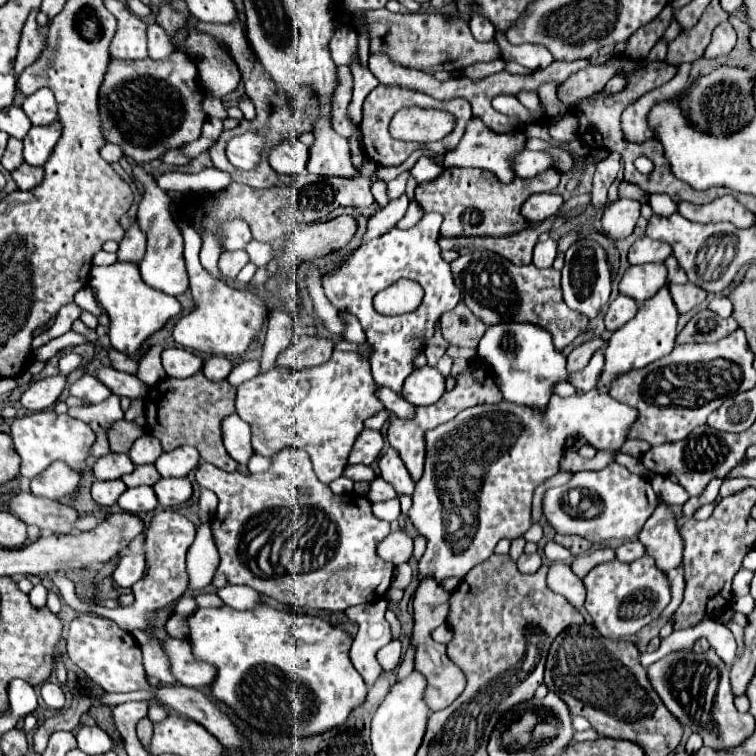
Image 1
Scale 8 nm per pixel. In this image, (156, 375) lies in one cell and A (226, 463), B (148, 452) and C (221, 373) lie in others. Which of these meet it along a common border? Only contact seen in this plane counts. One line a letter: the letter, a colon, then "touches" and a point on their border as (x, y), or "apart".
A: touches (158, 381)
B: apart
C: apart

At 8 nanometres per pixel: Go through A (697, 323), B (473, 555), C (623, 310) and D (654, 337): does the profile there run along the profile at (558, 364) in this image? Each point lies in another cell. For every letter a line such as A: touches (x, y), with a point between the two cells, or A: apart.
A: apart
B: touches (529, 406)
C: apart
D: touches (602, 368)

